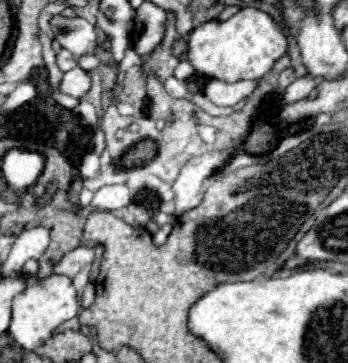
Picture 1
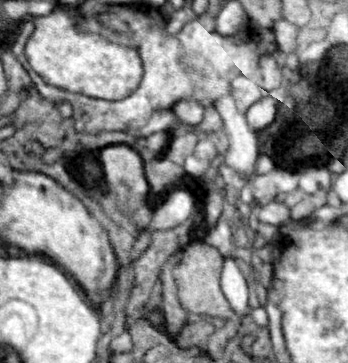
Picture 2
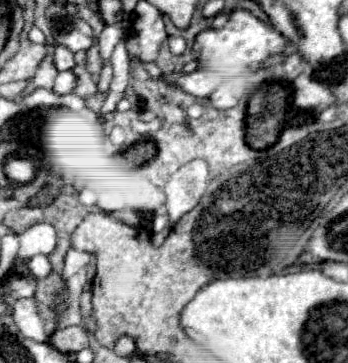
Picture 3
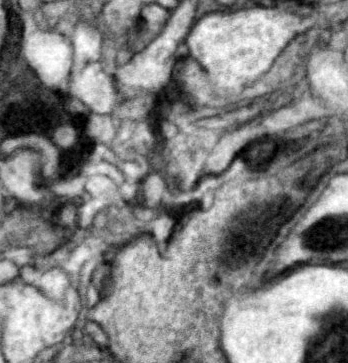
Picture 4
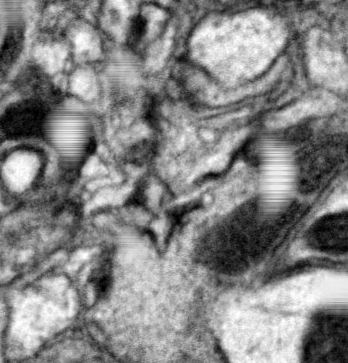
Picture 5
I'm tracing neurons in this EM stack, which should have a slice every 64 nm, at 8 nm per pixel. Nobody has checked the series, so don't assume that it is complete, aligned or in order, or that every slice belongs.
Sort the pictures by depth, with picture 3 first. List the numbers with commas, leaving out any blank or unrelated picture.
3, 1, 5, 4, 2

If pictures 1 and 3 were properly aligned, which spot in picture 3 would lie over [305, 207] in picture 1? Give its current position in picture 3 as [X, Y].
[305, 207]

